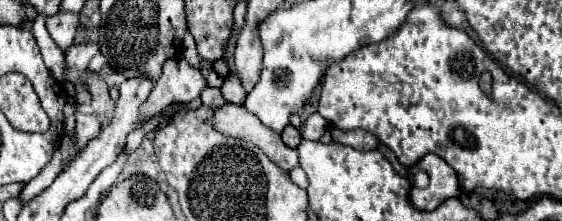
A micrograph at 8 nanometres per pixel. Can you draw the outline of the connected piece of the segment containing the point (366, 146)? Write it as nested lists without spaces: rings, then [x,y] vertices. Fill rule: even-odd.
[[[330,127],[330,133],[334,137],[334,141],[342,143],[342,145],[350,145],[354,149],[360,149],[360,151],[370,151],[370,149],[376,149],[378,147],[378,141],[374,135],[366,133],[366,131],[340,131],[336,127]]]

